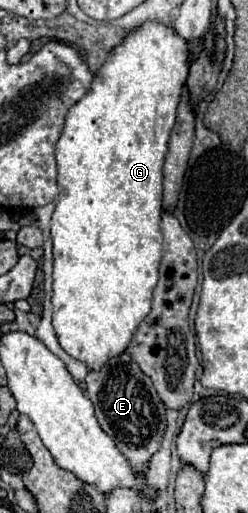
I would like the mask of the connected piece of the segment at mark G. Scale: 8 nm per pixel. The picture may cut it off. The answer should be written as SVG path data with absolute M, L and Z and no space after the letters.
M143 22L137 28L133 28L123 40L121 44L117 44L105 64L99 68L99 72L95 74L91 88L87 90L87 94L75 102L65 118L65 126L61 132L61 138L57 140L55 146L55 160L57 160L57 184L59 184L59 198L57 198L57 206L53 212L53 220L51 220L51 238L53 238L53 328L55 334L59 338L61 348L75 356L77 360L83 360L89 368L101 368L111 356L119 356L119 352L125 352L135 328L139 326L139 322L147 316L147 312L151 310L151 296L159 278L159 262L161 262L161 212L163 212L163 204L161 204L161 192L163 192L163 162L165 162L165 154L167 154L167 142L171 136L171 130L175 126L175 118L177 118L177 108L181 102L181 92L183 86L189 78L189 44L185 38L181 38L173 26L163 24L163 22Z

